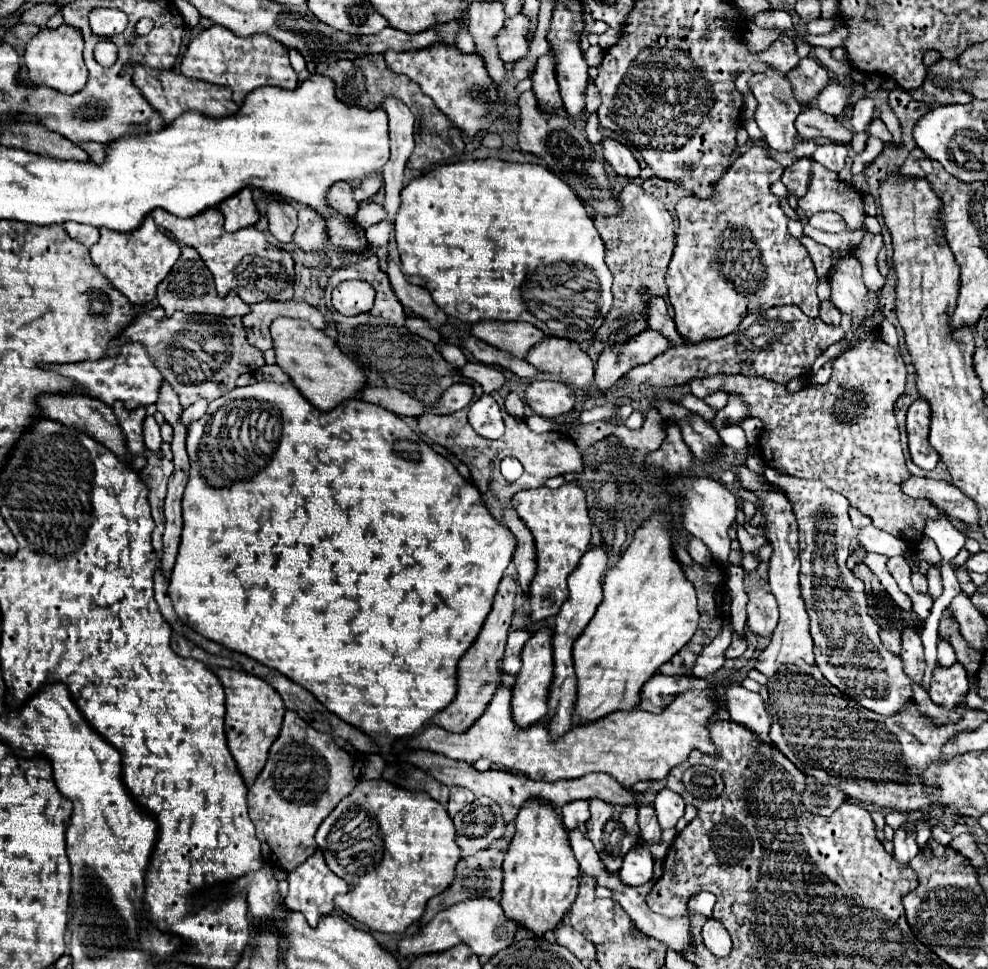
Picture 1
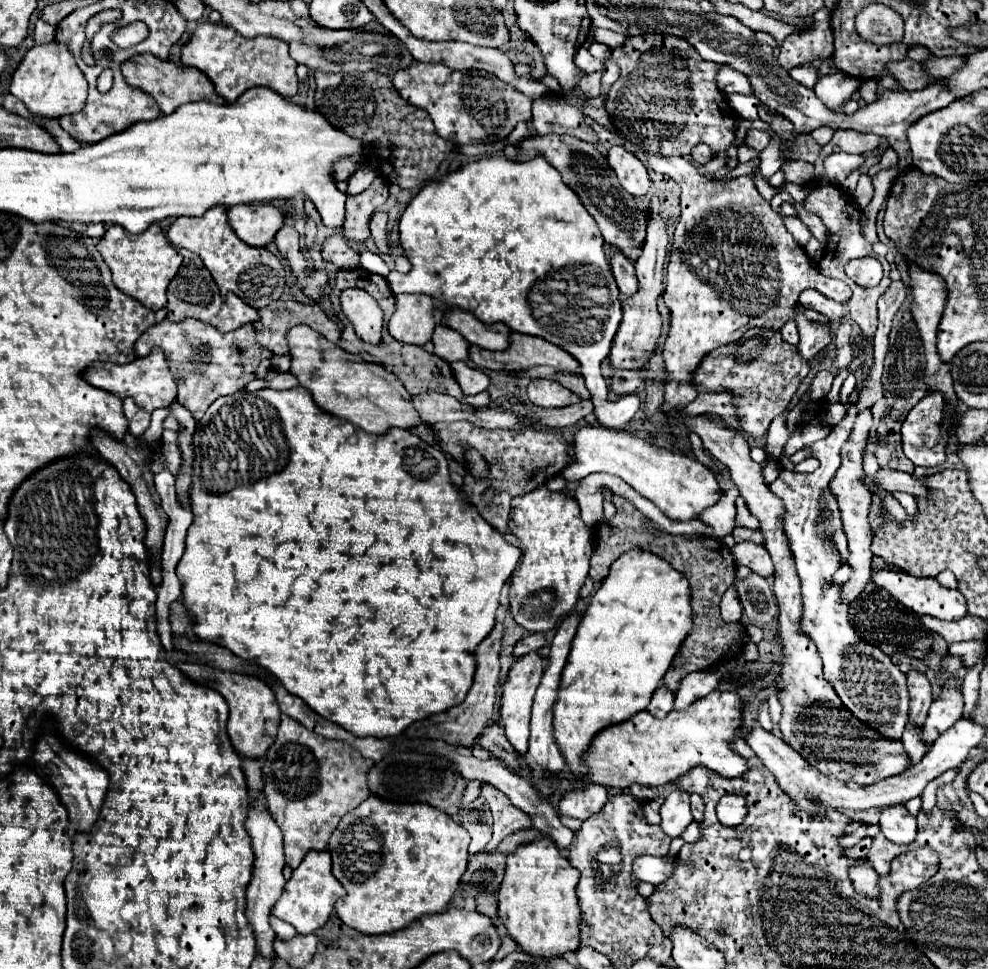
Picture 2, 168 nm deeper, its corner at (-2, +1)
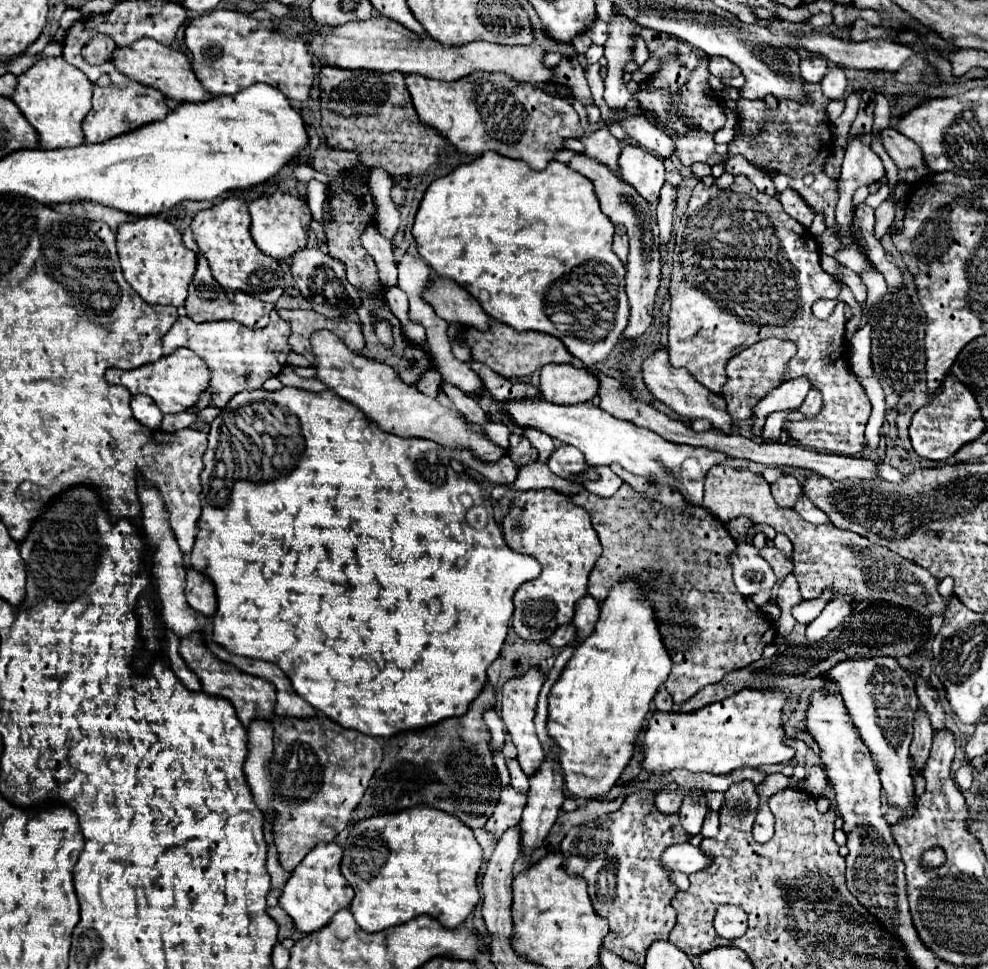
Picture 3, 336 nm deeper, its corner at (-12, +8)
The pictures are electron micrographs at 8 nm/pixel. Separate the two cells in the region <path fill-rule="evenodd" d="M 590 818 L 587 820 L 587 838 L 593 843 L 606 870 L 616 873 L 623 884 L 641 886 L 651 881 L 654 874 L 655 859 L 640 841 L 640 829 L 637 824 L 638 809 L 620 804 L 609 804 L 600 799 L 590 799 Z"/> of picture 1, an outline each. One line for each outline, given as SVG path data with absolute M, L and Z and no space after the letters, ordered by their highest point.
M590 799L590 818L587 820L587 838L593 843L606 870L617 873L624 856L636 845L640 845L640 829L637 824L638 809L620 804L609 804L600 799Z
M636 845L624 856L616 874L623 884L635 887L651 881L653 868L655 868L655 859L651 852L642 845Z

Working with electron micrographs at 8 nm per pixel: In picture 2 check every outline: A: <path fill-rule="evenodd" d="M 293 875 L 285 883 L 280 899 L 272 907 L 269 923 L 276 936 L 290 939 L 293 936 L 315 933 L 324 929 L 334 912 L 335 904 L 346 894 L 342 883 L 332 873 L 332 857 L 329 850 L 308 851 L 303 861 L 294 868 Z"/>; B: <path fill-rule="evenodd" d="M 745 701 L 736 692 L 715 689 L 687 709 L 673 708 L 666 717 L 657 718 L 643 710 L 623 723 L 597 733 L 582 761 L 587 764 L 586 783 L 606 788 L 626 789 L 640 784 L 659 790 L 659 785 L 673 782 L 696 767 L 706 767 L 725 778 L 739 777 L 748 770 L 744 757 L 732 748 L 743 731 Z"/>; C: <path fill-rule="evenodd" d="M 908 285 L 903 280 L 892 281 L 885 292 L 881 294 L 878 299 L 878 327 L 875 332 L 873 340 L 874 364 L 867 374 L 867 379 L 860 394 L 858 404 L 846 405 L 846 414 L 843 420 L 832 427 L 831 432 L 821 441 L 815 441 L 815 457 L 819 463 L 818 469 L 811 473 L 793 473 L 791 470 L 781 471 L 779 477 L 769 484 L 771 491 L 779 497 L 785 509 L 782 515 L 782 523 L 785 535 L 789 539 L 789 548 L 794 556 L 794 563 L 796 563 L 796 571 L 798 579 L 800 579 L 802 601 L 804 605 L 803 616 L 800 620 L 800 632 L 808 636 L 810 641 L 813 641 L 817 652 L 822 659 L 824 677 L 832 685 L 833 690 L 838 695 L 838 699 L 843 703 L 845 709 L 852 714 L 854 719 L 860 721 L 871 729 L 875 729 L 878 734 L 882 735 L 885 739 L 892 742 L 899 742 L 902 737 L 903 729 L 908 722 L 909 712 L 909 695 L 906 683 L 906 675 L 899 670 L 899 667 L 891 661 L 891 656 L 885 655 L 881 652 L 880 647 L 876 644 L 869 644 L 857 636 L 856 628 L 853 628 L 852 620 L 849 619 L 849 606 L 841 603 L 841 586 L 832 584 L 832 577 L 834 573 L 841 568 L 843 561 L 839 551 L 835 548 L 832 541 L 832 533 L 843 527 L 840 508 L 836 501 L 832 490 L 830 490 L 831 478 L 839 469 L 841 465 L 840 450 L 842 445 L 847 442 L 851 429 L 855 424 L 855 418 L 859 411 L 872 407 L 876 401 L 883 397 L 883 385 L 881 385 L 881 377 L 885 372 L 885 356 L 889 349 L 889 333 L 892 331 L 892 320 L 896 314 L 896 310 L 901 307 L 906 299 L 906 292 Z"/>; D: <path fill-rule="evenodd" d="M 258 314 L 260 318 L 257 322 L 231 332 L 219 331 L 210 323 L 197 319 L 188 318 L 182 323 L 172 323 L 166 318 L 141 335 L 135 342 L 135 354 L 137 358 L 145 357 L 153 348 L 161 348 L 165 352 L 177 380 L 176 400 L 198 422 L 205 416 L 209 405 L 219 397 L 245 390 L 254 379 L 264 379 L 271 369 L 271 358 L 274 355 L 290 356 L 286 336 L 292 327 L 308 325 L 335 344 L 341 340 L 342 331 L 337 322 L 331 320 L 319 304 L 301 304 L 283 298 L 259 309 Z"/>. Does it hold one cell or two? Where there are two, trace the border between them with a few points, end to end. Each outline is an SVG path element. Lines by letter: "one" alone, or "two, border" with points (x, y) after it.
A: two, border (272, 914), (285, 920), (297, 933)
B: one
C: one
D: two, border (253, 324), (255, 339), (274, 354)

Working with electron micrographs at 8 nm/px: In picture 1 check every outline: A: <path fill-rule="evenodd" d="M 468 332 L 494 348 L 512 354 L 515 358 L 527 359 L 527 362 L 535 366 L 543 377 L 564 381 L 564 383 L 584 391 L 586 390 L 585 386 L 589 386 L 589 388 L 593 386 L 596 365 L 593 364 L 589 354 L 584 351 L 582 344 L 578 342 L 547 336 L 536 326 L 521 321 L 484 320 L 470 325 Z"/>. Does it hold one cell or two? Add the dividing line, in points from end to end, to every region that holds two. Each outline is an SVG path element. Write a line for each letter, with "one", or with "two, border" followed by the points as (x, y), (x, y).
A: two, border (549, 337), (535, 343), (526, 353), (526, 358)

